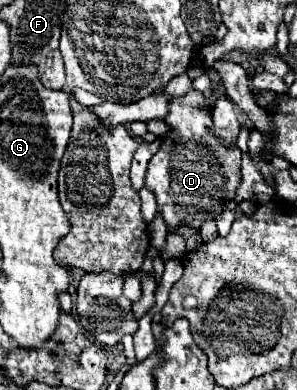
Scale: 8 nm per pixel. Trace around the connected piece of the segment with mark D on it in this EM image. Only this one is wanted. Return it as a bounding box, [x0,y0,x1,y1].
[146,91,242,231]

